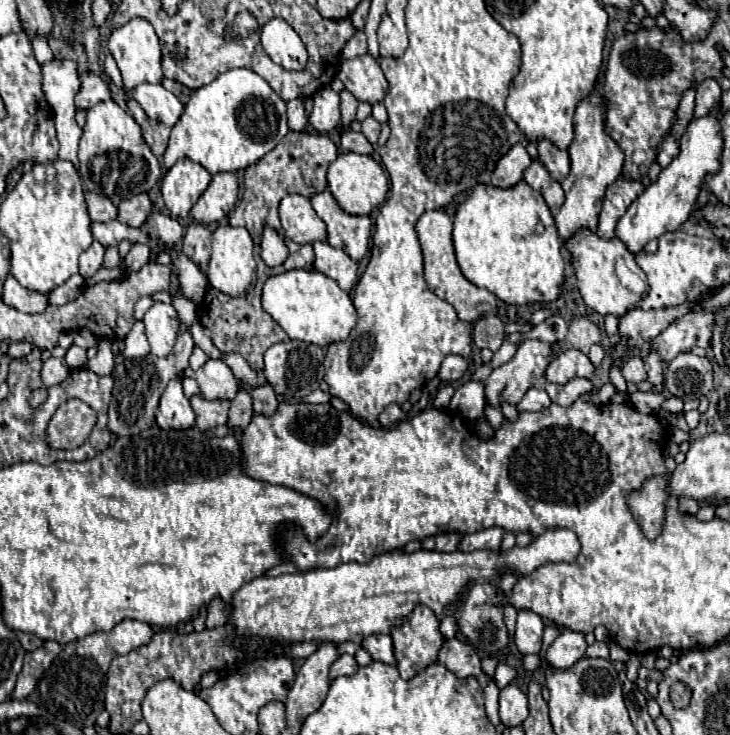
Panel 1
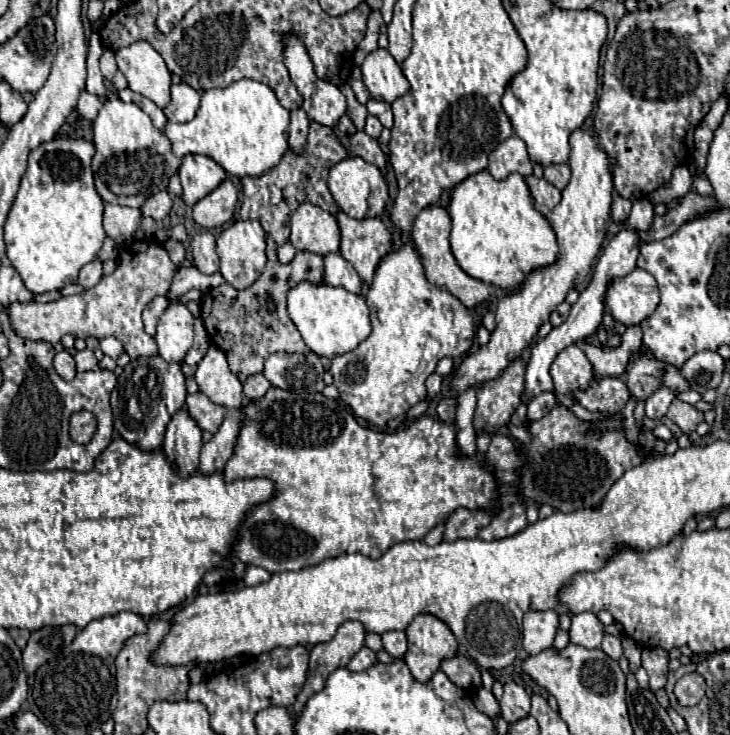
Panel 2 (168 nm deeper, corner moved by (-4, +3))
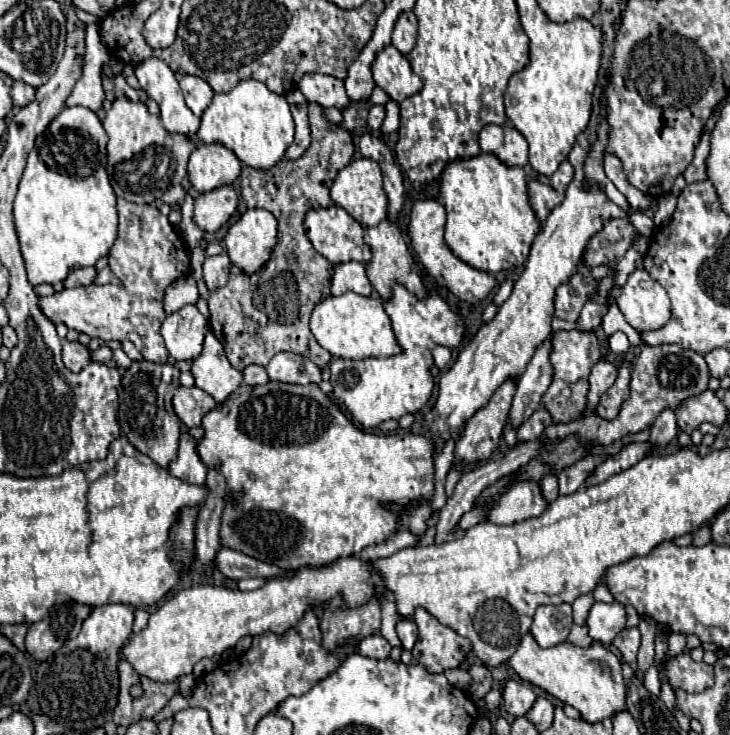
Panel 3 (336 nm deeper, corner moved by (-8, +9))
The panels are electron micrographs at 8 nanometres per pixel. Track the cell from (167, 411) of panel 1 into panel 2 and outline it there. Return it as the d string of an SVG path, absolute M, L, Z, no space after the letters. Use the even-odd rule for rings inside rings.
M179 408L165 430L165 442L163 452L165 456L177 464L181 476L189 476L199 462L199 450L201 450L201 428L193 420L193 416L187 412L187 408Z

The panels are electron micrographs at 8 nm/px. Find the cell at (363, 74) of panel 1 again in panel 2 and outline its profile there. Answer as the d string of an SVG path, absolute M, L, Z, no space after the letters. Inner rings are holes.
M377 48L373 50L373 54L367 54L365 62L361 64L361 72L373 100L391 104L395 98L403 96L409 90L407 78L385 48Z

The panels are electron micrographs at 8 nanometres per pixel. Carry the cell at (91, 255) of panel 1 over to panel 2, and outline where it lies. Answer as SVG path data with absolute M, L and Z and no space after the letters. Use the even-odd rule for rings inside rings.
M95 258L93 262L89 262L89 264L85 264L85 266L81 268L77 282L79 282L81 286L85 286L85 288L93 288L93 286L101 280L101 276L103 276L103 272L101 272L101 260Z

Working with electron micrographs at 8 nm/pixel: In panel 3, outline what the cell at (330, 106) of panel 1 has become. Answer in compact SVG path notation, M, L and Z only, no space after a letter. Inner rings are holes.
M305 74L299 82L299 90L305 94L309 102L319 104L321 108L339 108L345 110L351 100L345 92L345 86L341 80L325 74Z

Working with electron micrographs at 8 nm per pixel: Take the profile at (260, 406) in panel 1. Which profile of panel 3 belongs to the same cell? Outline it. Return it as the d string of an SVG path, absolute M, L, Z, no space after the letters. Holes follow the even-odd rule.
M249 364L245 370L243 370L243 382L249 384L249 386L257 386L257 384L267 384L269 382L269 376L265 372L263 366L257 366L257 364Z

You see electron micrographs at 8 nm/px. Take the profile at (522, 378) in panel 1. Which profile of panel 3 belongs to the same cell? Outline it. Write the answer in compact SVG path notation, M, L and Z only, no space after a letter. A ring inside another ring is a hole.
M505 380L495 390L489 404L477 410L473 418L469 418L459 440L455 442L453 456L457 464L463 464L463 462L477 464L481 460L489 460L491 452L497 448L503 436L513 394L515 394L513 380Z

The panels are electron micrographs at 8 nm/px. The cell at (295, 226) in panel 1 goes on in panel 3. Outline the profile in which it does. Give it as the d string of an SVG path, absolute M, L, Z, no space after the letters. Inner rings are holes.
M329 206L329 208L319 208L319 210L309 210L305 218L305 232L311 244L319 254L323 254L331 264L341 264L349 260L357 260L361 264L367 264L371 260L369 246L363 240L363 226L353 220L343 208Z

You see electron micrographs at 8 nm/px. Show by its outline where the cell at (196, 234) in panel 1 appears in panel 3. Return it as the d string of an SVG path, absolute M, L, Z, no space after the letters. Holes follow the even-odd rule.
M227 252L213 256L213 258L205 258L203 264L203 280L207 284L207 288L213 292L217 288L223 288L229 280L229 270L231 270L231 260L227 256Z

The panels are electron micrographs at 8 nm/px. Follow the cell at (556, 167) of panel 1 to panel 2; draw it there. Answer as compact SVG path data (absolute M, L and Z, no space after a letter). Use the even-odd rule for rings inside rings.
M549 164L549 166L545 166L545 178L553 186L557 186L559 190L563 190L569 184L571 168L569 168L569 164Z

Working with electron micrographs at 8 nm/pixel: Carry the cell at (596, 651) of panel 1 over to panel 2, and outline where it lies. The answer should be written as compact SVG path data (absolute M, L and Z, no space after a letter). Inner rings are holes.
M607 634L607 636L603 638L601 650L603 650L603 652L609 656L609 658L613 658L613 660L619 660L619 658L621 658L621 654L623 654L623 648L621 648L621 638Z

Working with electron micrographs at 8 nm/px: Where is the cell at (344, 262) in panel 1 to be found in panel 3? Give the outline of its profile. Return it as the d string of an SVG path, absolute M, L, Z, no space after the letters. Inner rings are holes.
M347 262L337 264L333 282L331 282L331 294L339 296L341 292L357 292L361 296L371 296L373 286L365 274L365 266L359 262Z

